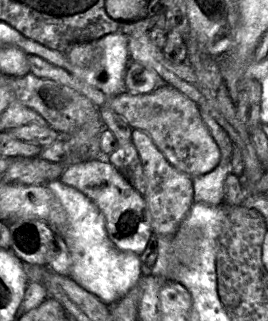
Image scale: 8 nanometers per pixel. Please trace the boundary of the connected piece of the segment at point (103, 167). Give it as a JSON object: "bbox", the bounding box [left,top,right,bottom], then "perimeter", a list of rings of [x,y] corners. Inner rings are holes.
{"bbox":[58,159,153,256],"perimeter":[[[96,159],[69,165],[58,180],[80,191],[96,205],[104,217],[108,240],[115,249],[139,256],[144,252],[153,235],[147,205],[143,196],[109,161]]]}

